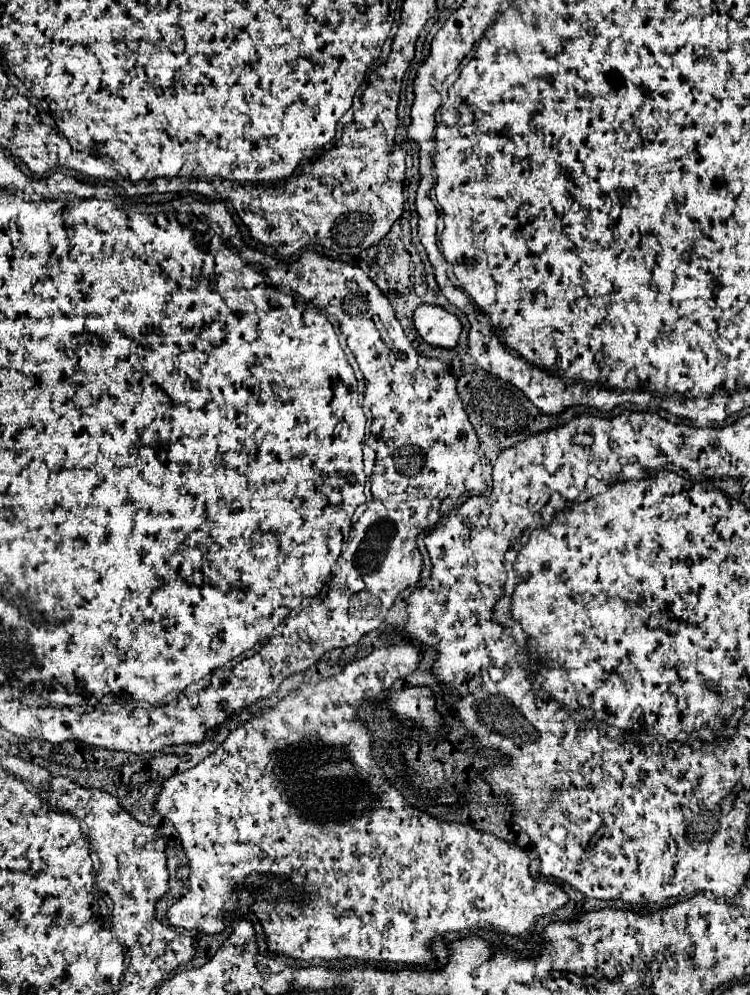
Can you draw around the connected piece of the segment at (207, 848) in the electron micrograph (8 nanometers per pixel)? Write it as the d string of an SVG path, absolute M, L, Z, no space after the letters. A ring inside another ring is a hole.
M406 642L406 644L396 644L396 646L386 646L370 652L368 656L350 662L338 676L322 680L318 684L304 684L302 688L290 692L284 700L280 700L274 708L268 708L262 712L262 716L252 718L250 722L242 724L234 732L228 734L228 738L218 746L214 754L204 758L198 766L172 774L170 778L164 780L162 794L156 802L156 812L170 820L182 838L184 852L190 860L190 892L180 898L180 902L172 904L168 910L168 921L174 926L182 928L198 928L206 934L218 934L225 929L222 904L229 900L234 890L239 885L245 885L246 879L252 872L264 874L282 874L290 878L298 888L308 894L308 904L298 904L292 902L290 898L278 900L278 902L268 902L268 900L258 900L254 902L254 914L260 920L264 932L268 934L268 948L270 952L290 956L294 960L344 960L344 958L354 958L358 962L400 962L400 964L426 964L432 960L430 952L430 938L436 938L442 932L462 932L464 928L492 928L500 932L510 932L514 936L526 938L530 934L532 924L540 916L550 916L556 912L556 908L564 906L568 902L566 892L548 880L534 880L530 876L530 858L524 854L522 848L516 844L508 844L492 834L474 830L466 824L458 822L442 822L436 818L430 818L428 814L416 810L406 798L402 796L400 790L396 790L388 780L382 776L382 768L372 760L372 748L370 748L370 732L368 728L354 718L354 710L362 700L366 700L366 690L374 690L374 694L380 694L382 690L388 690L396 680L404 678L406 674L412 674L422 660L422 648Z

